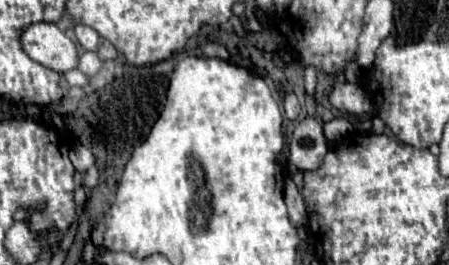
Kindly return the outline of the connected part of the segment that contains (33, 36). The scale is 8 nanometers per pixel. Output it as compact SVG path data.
M37 22L25 26L21 30L19 42L25 54L45 68L55 72L77 68L79 54L75 44L53 22Z

